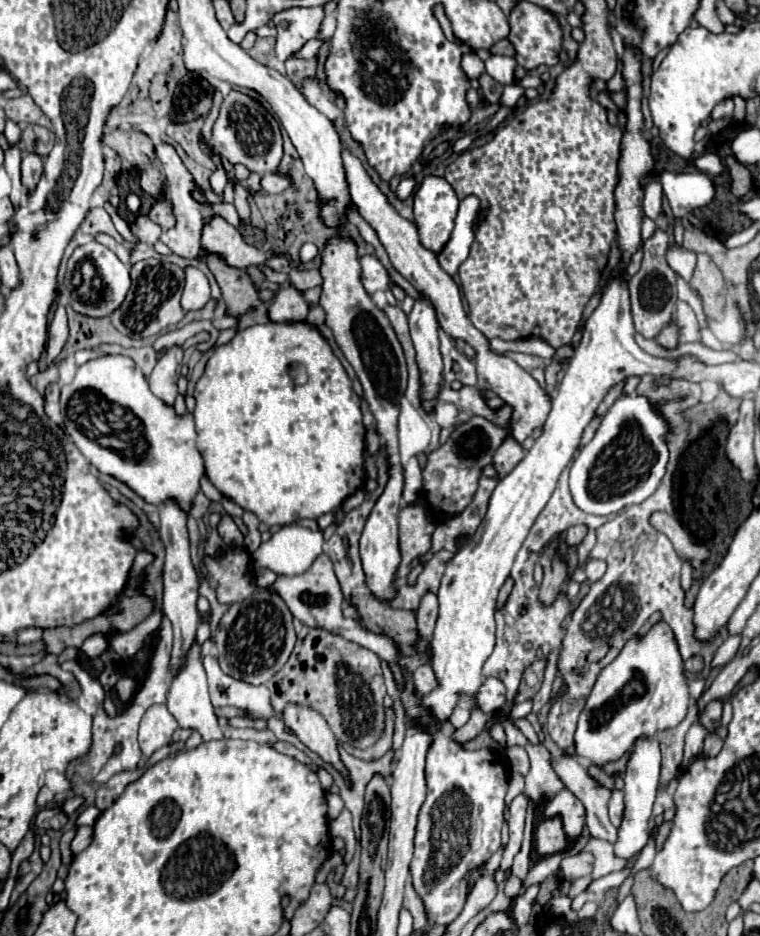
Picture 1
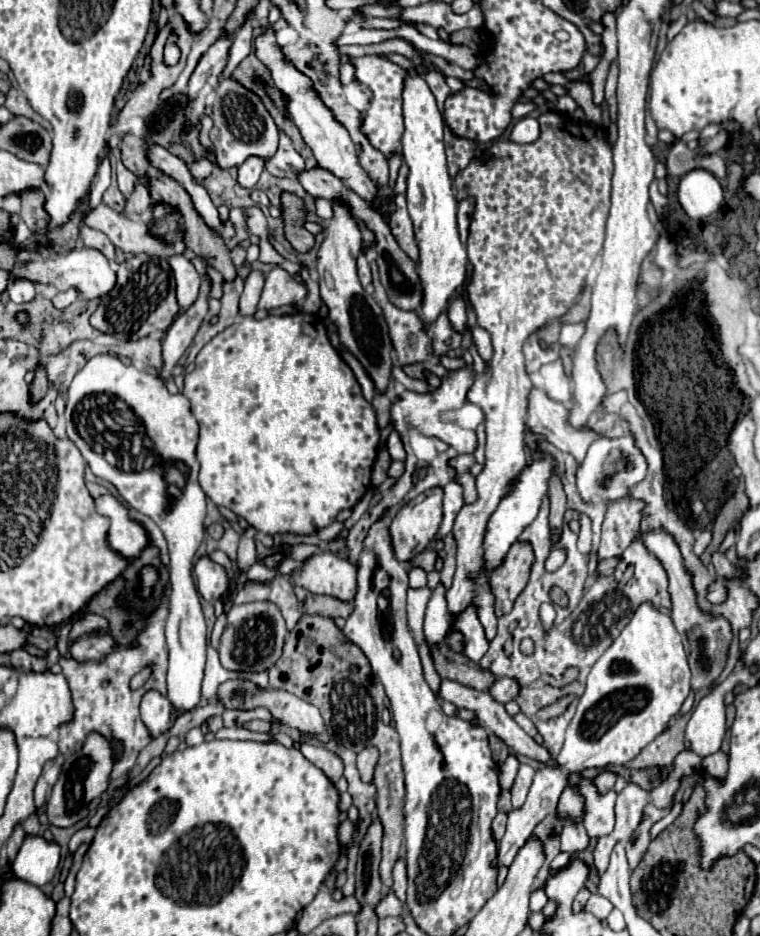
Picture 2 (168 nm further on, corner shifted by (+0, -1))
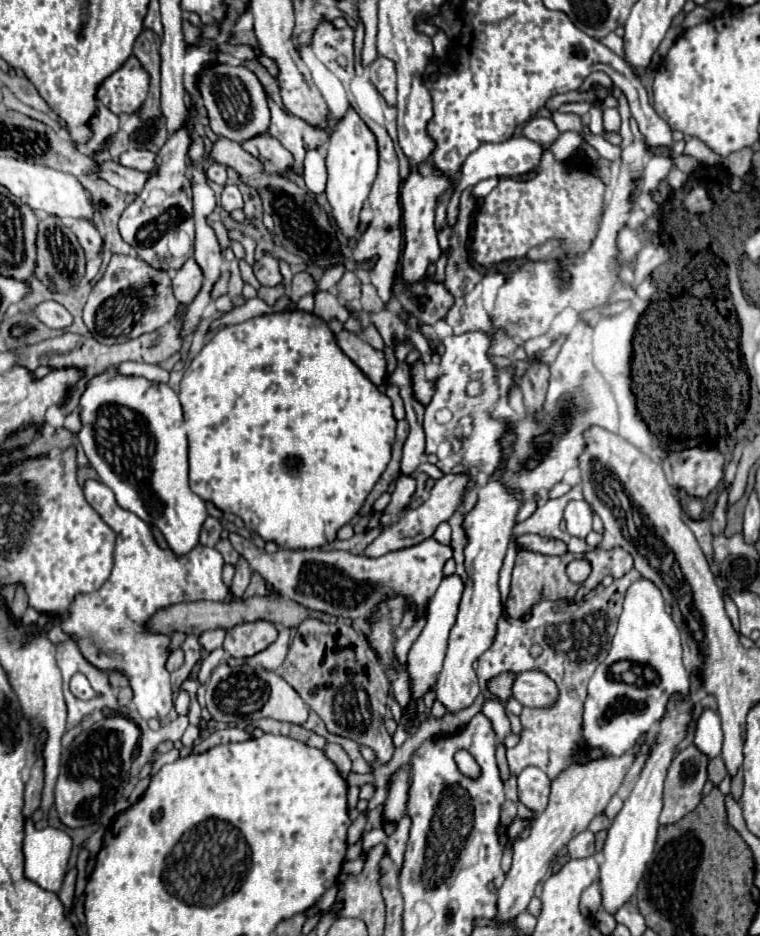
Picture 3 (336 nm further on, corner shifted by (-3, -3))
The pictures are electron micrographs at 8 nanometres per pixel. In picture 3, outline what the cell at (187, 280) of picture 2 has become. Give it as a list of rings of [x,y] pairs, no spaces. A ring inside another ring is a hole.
[[[189,258],[175,274],[173,278],[173,292],[175,292],[175,298],[179,304],[187,306],[195,300],[197,292],[201,290],[201,284],[203,284],[203,274],[201,274],[201,268],[197,266],[197,262],[193,258]]]

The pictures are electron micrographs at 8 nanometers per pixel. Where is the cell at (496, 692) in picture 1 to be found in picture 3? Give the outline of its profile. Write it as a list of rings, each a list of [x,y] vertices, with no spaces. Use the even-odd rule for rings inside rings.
[[[521,672],[515,676],[511,696],[523,706],[549,706],[557,700],[557,686],[543,672]]]

